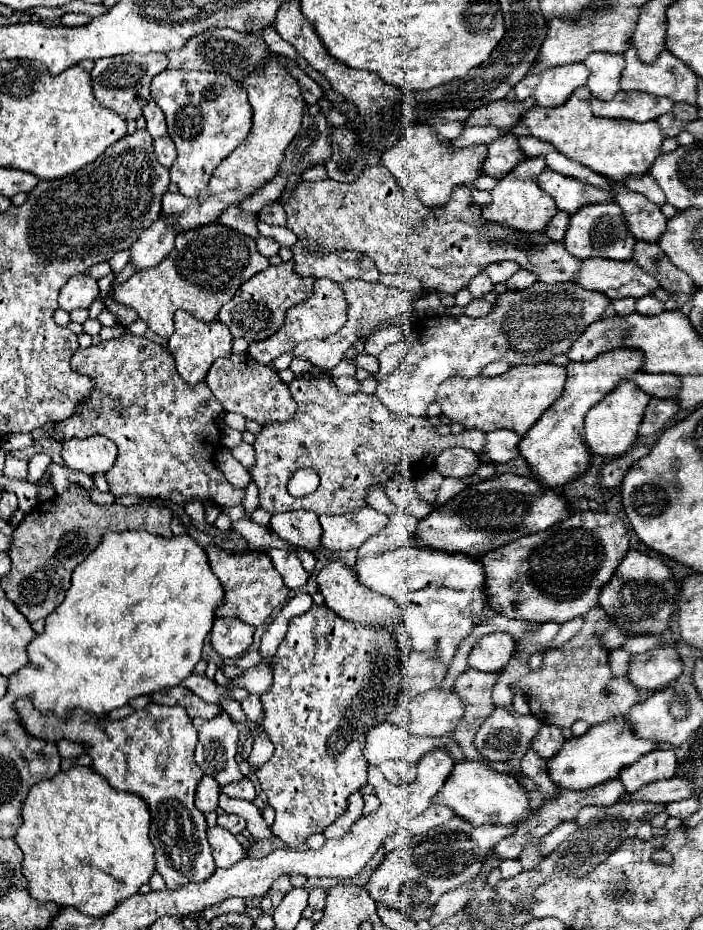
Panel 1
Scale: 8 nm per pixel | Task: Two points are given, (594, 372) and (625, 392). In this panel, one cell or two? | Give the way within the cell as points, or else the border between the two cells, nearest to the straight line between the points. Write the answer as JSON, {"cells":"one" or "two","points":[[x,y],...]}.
{"cells":"two","points":[[585,431],[585,418],[588,411],[596,403],[602,401],[608,393],[614,391],[621,382],[634,382],[651,398]]}

